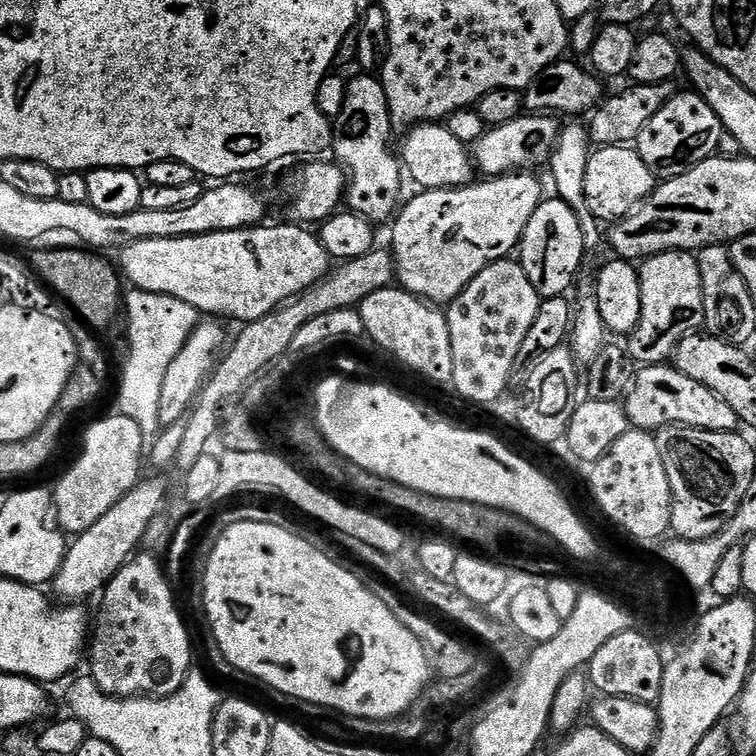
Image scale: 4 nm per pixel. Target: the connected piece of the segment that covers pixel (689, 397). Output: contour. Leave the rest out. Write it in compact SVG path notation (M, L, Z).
M671 363L650 364L635 373L632 386L623 401L628 423L633 429L653 434L667 424L685 424L687 428L701 428L711 432L734 432L741 427L738 414L710 386L686 378Z

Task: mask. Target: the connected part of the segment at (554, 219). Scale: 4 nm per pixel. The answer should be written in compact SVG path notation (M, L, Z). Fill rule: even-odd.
M558 198L541 200L518 245L518 263L522 270L526 270L526 278L530 278L536 293L542 298L565 295L580 272L584 255L586 249L582 242L582 226L574 210L570 210L570 206Z

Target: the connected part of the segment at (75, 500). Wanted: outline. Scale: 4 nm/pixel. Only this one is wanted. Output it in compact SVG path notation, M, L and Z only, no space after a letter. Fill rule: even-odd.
M113 414L90 425L84 436L80 457L54 487L56 523L68 534L90 530L90 526L94 526L106 510L114 510L117 502L140 483L140 459L143 461L145 456L146 441L142 430L138 430L138 422Z

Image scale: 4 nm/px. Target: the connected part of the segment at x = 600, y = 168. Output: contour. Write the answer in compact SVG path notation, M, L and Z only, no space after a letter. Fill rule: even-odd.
M632 146L597 147L586 162L586 203L590 205L590 214L601 222L615 222L631 216L657 183L658 177Z

